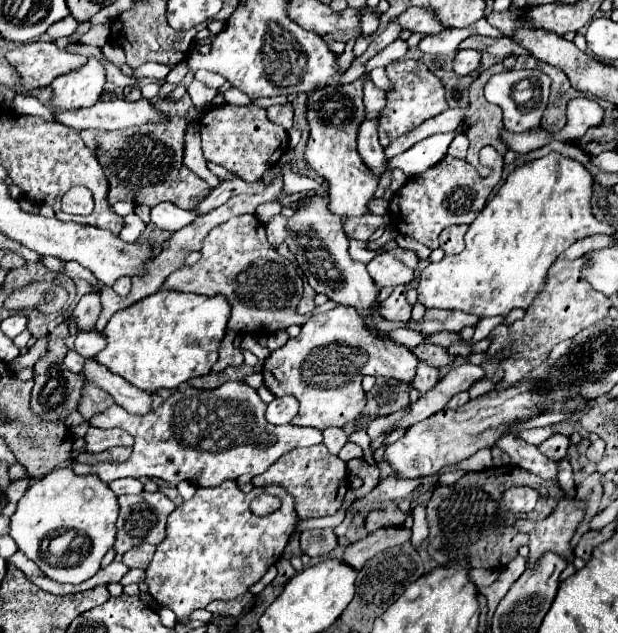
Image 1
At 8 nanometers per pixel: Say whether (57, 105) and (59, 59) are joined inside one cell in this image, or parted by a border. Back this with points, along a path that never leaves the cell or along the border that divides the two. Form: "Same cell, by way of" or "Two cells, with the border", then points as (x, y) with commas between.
Two cells, with the border (49, 88), (58, 77), (66, 76), (68, 73), (77, 72), (78, 69), (84, 68), (89, 58)

